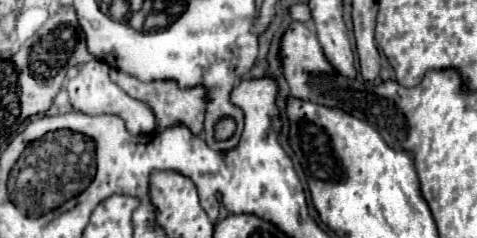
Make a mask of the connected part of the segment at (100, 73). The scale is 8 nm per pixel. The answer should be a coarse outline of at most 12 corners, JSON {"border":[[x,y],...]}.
{"border":[[102,60],[80,64],[70,104],[116,114],[134,136],[158,126],[152,108],[110,80]]}

